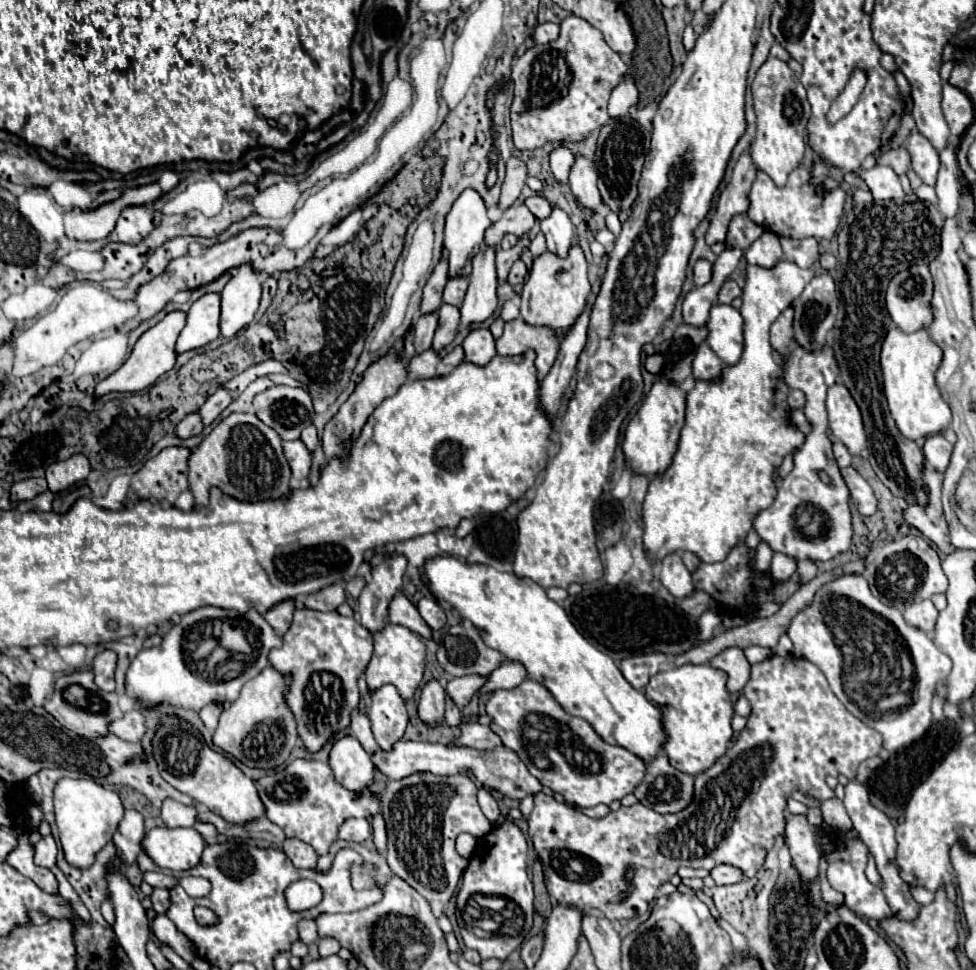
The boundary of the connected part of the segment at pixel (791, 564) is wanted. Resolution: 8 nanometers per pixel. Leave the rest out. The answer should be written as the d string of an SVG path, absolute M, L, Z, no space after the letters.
M781 552L773 554L773 562L771 562L771 576L779 582L785 582L793 572L797 570L797 560L793 560L793 556L785 556Z

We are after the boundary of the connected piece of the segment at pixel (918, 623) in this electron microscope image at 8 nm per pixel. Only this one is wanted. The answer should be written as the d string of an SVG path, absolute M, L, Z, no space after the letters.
M923 600L919 604L911 604L905 612L903 612L905 620L909 620L909 624L913 624L915 628L921 628L923 632L931 634L935 624L937 624L937 608L933 606L931 600Z

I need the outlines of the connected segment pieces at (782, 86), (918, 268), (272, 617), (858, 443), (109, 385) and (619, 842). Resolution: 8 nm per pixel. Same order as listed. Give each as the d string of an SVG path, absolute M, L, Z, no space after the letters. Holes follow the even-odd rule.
M769 56L769 60L765 60L765 64L757 70L751 92L757 114L757 134L749 150L751 158L757 168L767 172L777 186L783 186L789 172L799 166L805 152L805 126L811 116L807 92L787 62L773 56Z
M915 264L909 270L893 276L893 280L889 282L887 296L885 296L887 312L903 332L915 332L919 328L927 328L931 322L931 306L929 306L931 294L933 294L933 282L929 274L929 266Z
M283 600L281 604L275 604L267 614L265 620L279 632L285 634L289 630L289 624L293 620L293 612L295 612L295 600Z
M835 384L827 390L827 412L831 434L841 440L853 456L861 456L867 446L867 434L863 430L861 412L843 384Z
M183 310L167 312L167 316L161 322L151 326L147 332L143 332L143 336L137 340L131 356L127 358L127 362L115 374L111 374L109 378L105 378L103 382L97 384L95 394L101 396L107 392L139 392L139 390L151 386L161 374L169 372L175 366L175 358L177 358L175 342L185 326L185 320L187 320L187 312L183 312Z
M771 656L765 662L753 664L749 684L743 692L751 702L747 726L741 730L733 746L727 748L727 752L709 770L695 776L693 800L677 814L663 816L643 804L635 804L629 808L621 806L617 812L609 812L605 818L593 820L565 806L563 802L545 796L543 792L535 794L535 808L527 820L529 838L537 852L537 860L543 864L547 892L557 904L581 908L581 912L597 912L609 920L621 920L645 914L651 902L657 898L661 884L669 882L669 878L677 874L679 866L711 870L719 864L729 864L739 868L745 878L753 878L763 866L775 836L783 834L785 830L783 812L791 790L809 792L819 800L833 798L833 790L827 788L825 776L843 774L853 778L859 764L877 756L883 748L881 734L873 732L873 728L861 724L861 720L847 712L837 696L833 696L823 672L805 658ZM629 868L633 868L633 876L625 880L625 872L629 872Z

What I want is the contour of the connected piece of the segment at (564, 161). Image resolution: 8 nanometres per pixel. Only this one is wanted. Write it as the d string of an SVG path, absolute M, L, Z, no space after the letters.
M563 144L555 146L553 152L551 152L551 172L553 172L553 176L559 182L567 182L571 166L573 166L573 154L571 154L571 150L567 146L563 146Z

